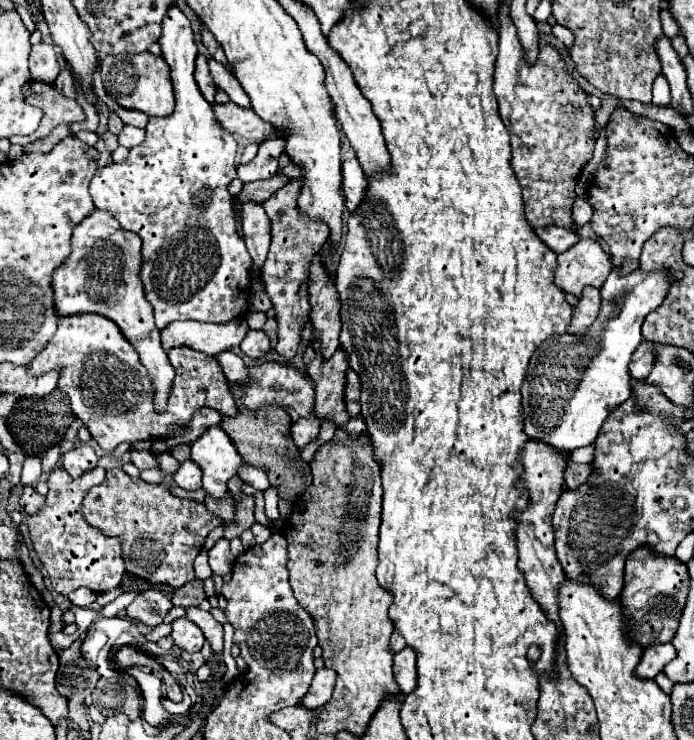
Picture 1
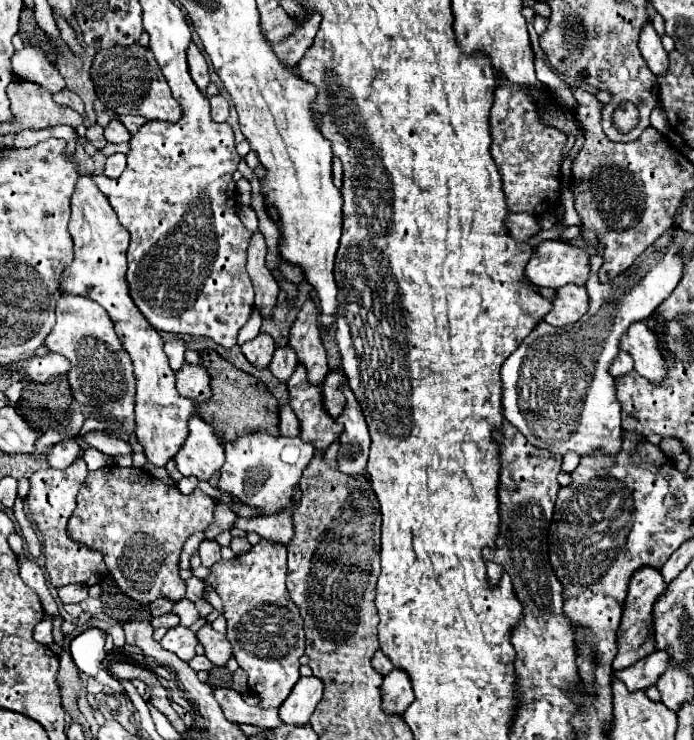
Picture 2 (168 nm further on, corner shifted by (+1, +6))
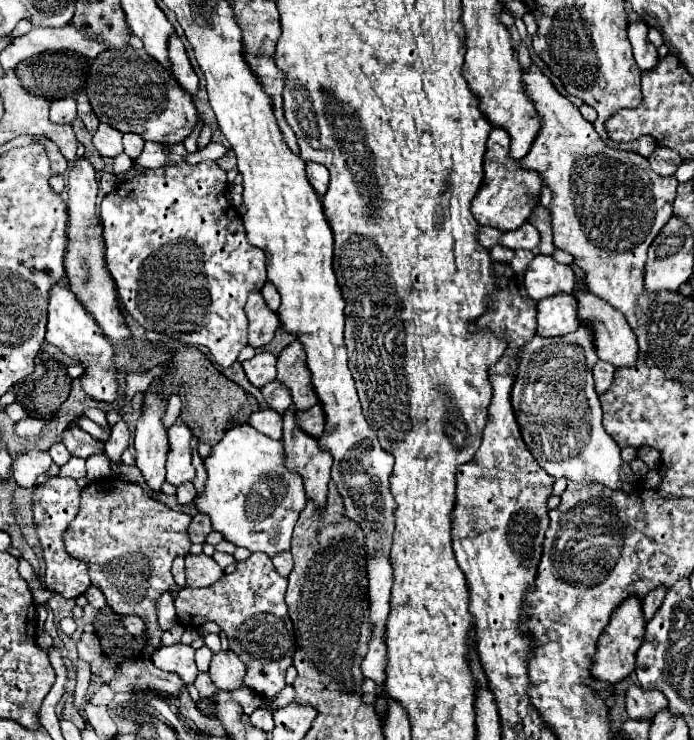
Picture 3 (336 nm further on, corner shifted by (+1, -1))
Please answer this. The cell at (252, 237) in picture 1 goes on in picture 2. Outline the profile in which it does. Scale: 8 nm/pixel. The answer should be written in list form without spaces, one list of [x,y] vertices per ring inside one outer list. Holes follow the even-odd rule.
[[[258,231],[252,235],[252,241],[248,247],[246,271],[250,275],[250,281],[252,281],[254,293],[256,293],[256,311],[262,317],[272,317],[280,287],[274,281],[274,277],[270,275],[270,271],[266,269],[264,257],[266,257],[266,243],[264,243],[262,233]]]

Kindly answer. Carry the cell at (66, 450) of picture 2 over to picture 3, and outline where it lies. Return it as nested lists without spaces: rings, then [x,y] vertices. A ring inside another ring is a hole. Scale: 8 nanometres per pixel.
[[[30,450],[26,454],[20,454],[18,460],[14,462],[14,478],[20,486],[30,488],[34,486],[34,480],[48,472],[52,466],[52,458],[48,452],[40,452],[40,450]]]

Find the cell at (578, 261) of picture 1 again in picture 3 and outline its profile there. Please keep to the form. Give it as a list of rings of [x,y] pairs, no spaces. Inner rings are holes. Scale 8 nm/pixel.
[[[538,254],[526,270],[524,286],[526,292],[538,302],[560,292],[572,294],[576,288],[576,274],[572,266],[560,264],[552,256]]]

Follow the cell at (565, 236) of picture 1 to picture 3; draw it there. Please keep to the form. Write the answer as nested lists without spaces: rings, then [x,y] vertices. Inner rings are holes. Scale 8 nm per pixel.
[[[482,226],[480,228],[480,234],[478,234],[478,240],[482,246],[486,248],[492,248],[496,244],[500,244],[500,238],[504,236],[504,232],[500,232],[498,228],[490,228],[490,226]]]

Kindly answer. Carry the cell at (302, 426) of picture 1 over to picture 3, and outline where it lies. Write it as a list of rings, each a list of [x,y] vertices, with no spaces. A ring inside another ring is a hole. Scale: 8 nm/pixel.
[[[270,408],[254,412],[248,420],[250,426],[254,426],[258,432],[274,438],[274,440],[282,440],[282,416],[278,412],[272,412]]]

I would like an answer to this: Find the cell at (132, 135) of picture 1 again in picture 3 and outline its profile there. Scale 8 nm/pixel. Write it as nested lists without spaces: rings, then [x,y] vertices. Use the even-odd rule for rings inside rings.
[[[100,124],[94,134],[94,146],[104,158],[114,158],[122,152],[122,132],[116,132],[110,124]]]

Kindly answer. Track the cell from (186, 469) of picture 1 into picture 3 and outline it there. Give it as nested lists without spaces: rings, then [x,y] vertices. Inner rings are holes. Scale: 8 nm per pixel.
[[[184,482],[184,484],[180,484],[180,486],[178,486],[178,492],[176,492],[176,498],[178,498],[180,504],[188,504],[188,502],[192,502],[192,500],[196,498],[196,490],[194,490],[192,482]]]

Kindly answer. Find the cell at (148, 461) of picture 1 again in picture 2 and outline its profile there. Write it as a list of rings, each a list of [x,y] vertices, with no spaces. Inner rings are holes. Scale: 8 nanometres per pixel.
[[[90,431],[90,433],[82,435],[82,439],[90,447],[94,447],[94,449],[106,453],[106,455],[112,455],[112,457],[114,455],[132,455],[132,449],[124,439],[120,439],[116,435],[108,435],[104,431]]]

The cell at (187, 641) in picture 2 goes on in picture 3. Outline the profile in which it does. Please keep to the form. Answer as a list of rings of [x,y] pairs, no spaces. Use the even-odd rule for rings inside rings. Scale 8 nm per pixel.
[[[182,642],[172,644],[172,646],[160,646],[152,654],[152,662],[162,670],[180,674],[180,678],[186,684],[192,684],[198,676],[198,668],[194,662],[194,648],[188,644],[182,644]]]

